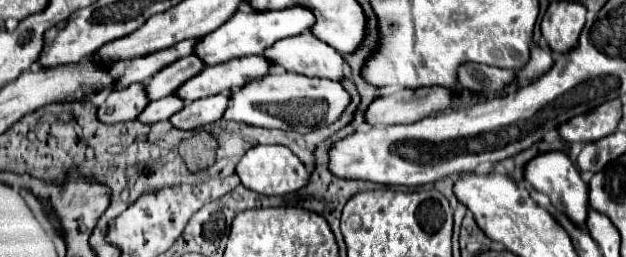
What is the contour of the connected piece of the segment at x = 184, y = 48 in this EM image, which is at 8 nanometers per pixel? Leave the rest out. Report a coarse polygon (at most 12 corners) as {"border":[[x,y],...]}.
{"border":[[197,41],[131,59],[111,89],[147,83],[163,67],[191,55]]}

